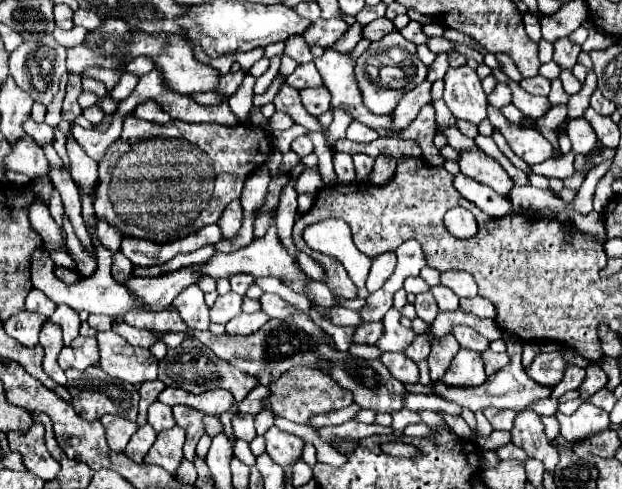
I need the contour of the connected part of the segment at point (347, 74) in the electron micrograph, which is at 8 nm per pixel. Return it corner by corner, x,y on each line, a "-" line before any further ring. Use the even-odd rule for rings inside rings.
333,47
325,49
321,59
315,59
317,71
325,87
331,93
331,107
341,107
353,115
353,119
365,123
373,129
391,129
393,117
391,115
375,115
363,103
357,79
355,79
355,59
349,53
339,53

